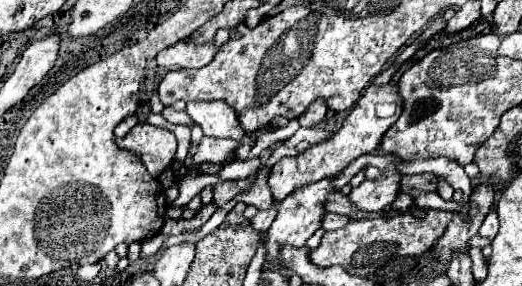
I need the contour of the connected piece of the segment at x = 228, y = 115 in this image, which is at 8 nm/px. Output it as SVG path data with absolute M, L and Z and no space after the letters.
M188 101L186 113L190 115L192 123L202 127L204 135L230 137L236 141L244 137L234 109L224 101Z

